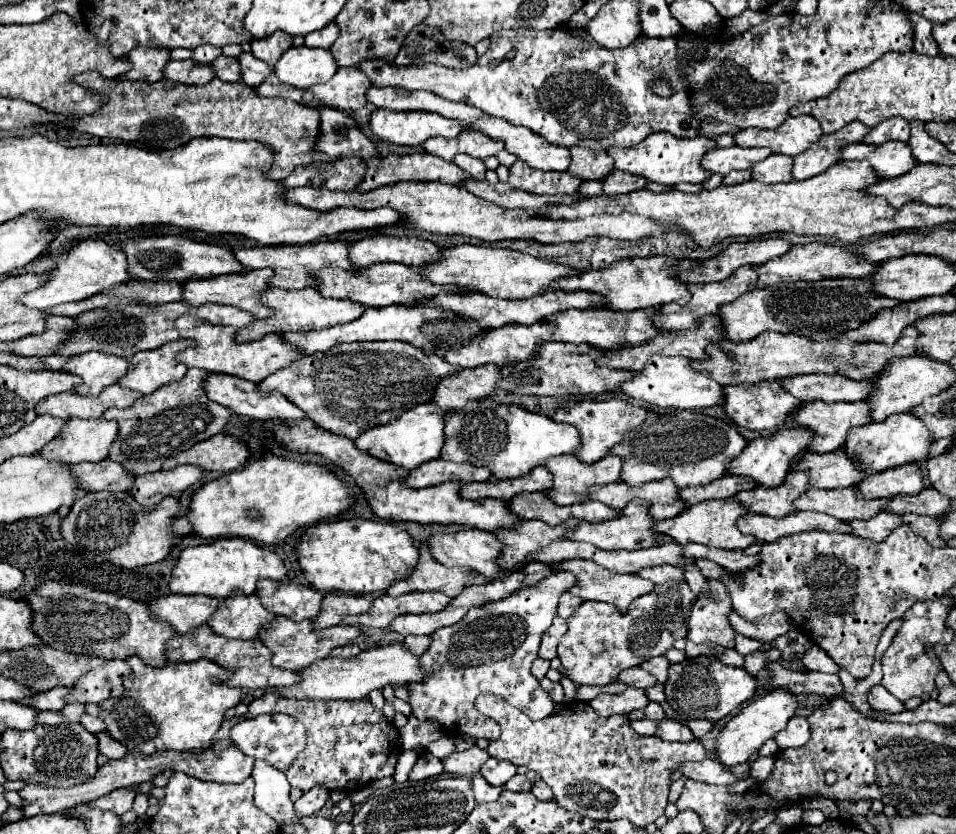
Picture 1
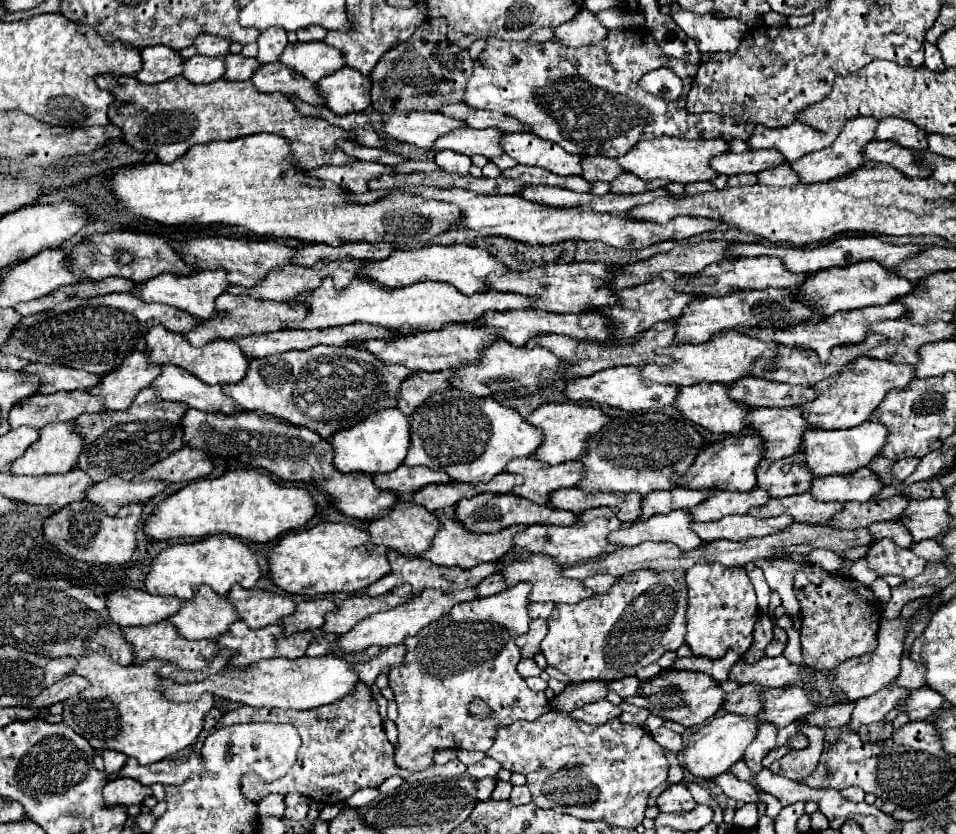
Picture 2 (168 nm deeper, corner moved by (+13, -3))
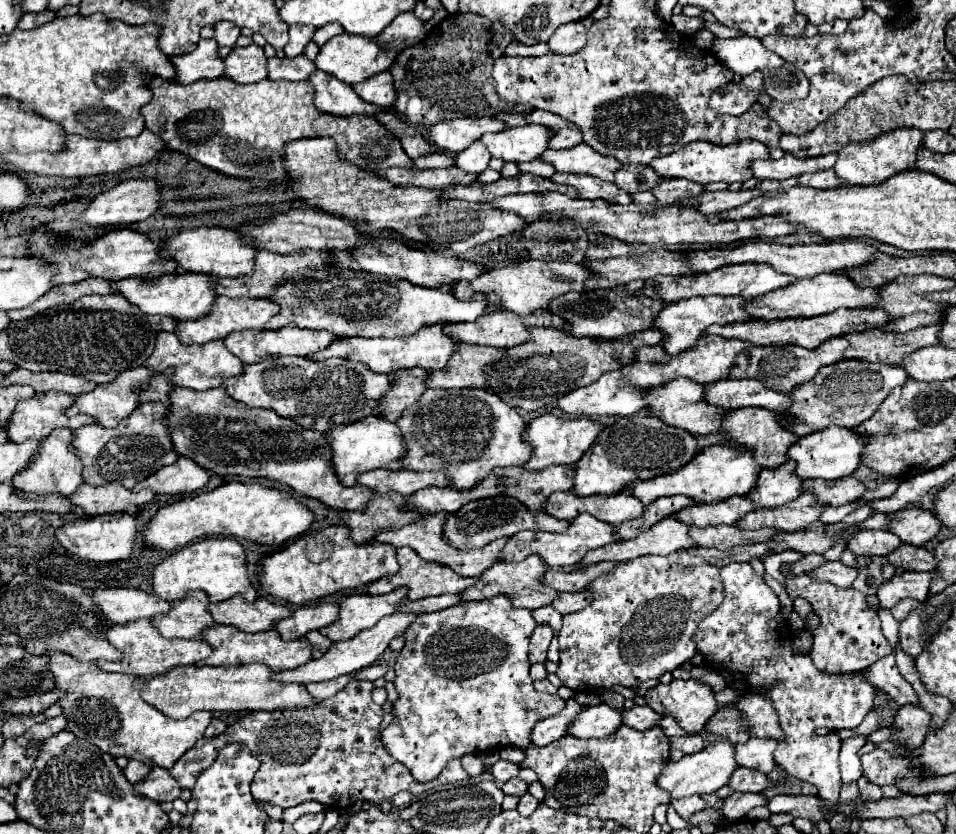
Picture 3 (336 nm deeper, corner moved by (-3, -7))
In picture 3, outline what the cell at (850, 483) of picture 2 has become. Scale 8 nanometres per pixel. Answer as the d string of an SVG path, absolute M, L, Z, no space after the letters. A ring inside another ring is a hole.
M846 476L844 480L804 480L804 490L812 492L820 502L830 506L840 506L854 502L864 496L866 484L854 476Z

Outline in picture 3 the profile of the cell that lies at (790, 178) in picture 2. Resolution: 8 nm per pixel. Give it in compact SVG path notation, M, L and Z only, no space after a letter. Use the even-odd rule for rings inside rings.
M822 170L822 172L798 176L798 184L812 188L838 188L840 180L836 180L836 174L832 170Z

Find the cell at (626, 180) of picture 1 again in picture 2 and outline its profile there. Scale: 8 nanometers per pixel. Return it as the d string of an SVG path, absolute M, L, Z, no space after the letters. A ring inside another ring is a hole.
M622 174L612 182L612 192L620 192L620 194L638 194L638 192L648 192L648 190L656 190L656 188L664 188L668 186L670 180L640 180L638 176L632 174Z

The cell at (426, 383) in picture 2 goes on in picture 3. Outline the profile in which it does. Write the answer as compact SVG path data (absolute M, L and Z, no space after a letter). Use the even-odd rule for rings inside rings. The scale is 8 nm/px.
M412 368L412 372L398 372L396 374L396 388L384 396L384 412L382 416L386 420L398 422L402 418L402 412L416 404L420 396L426 392L426 380L428 380L426 368Z

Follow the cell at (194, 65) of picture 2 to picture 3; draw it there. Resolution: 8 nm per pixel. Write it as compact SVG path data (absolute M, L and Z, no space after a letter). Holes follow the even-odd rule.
M256 44L234 48L224 60L224 76L238 84L260 82L266 78L266 56Z

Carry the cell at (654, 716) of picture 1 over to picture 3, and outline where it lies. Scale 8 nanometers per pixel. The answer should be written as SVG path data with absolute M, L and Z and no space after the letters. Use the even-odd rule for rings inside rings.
M634 706L632 710L624 712L624 724L642 732L658 726L660 720L662 720L662 714L654 712L650 706Z

